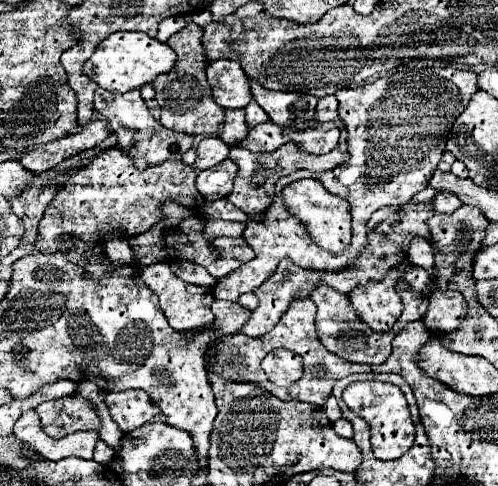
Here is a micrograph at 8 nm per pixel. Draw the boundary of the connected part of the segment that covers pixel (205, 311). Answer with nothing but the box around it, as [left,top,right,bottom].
[141,263,215,331]

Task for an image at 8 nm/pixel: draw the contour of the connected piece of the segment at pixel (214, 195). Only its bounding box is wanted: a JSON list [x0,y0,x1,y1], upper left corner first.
[197,159,237,201]

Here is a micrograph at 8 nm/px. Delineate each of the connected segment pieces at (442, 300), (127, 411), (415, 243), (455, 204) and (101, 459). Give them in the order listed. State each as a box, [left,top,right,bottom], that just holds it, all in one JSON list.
[[425,291,467,333],[105,389,161,433],[409,237,435,273],[433,193,463,213],[93,441,115,463]]

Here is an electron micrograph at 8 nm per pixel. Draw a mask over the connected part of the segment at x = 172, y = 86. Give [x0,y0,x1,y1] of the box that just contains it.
[153,15,225,135]

